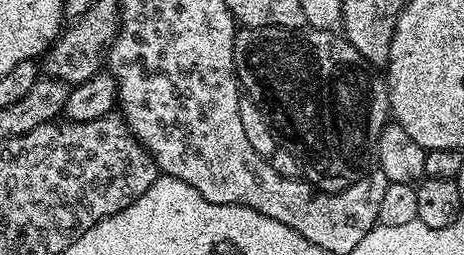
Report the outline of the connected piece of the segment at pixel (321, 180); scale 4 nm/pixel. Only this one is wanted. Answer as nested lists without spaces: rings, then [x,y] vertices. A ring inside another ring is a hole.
[[[239,27],[234,33],[234,74],[238,77],[241,91],[245,93],[249,100],[256,102],[264,114],[270,127],[274,129],[274,135],[286,146],[300,147],[300,159],[302,161],[302,176],[306,183],[313,184],[320,192],[342,192],[348,186],[352,186],[371,171],[372,165],[377,157],[378,139],[381,132],[391,119],[390,110],[390,90],[386,86],[383,73],[377,67],[369,64],[363,54],[356,50],[355,46],[349,43],[346,37],[337,31],[329,28],[244,28]]]

